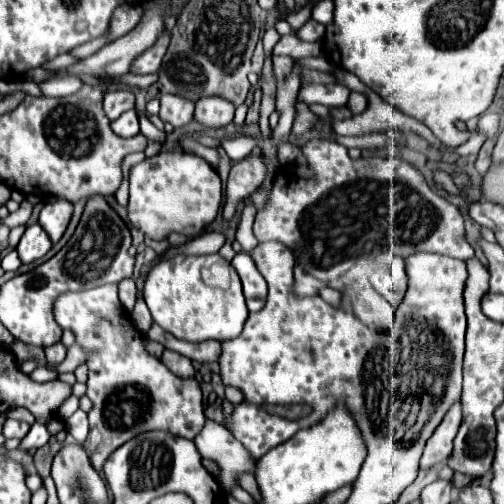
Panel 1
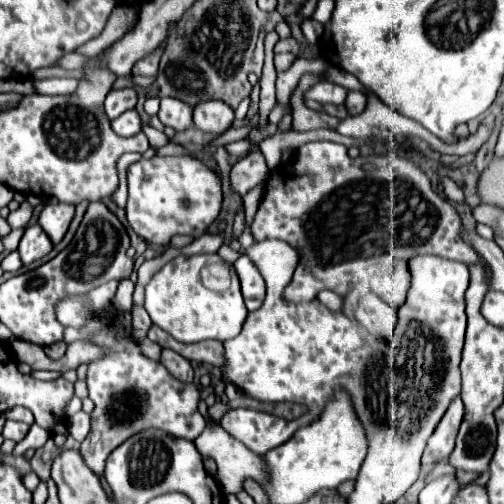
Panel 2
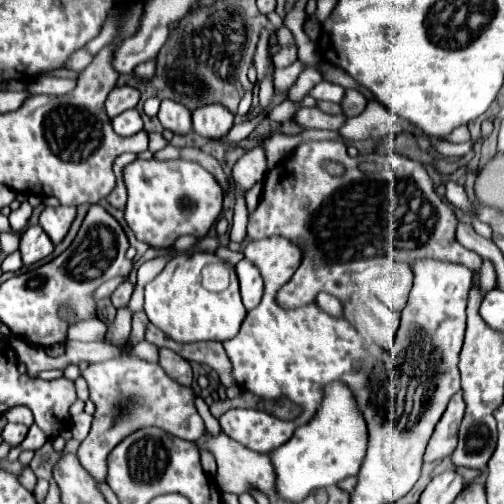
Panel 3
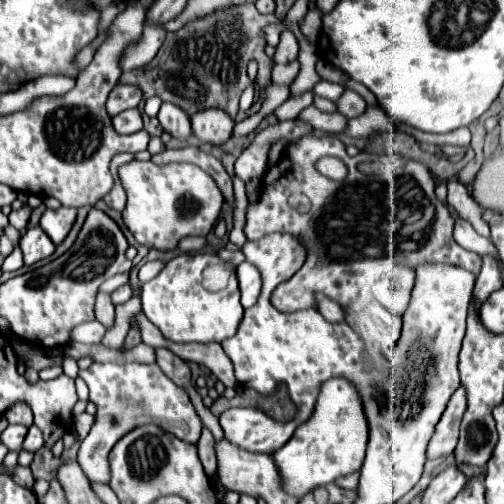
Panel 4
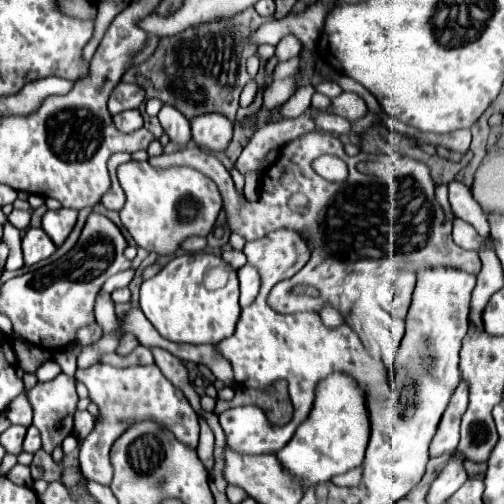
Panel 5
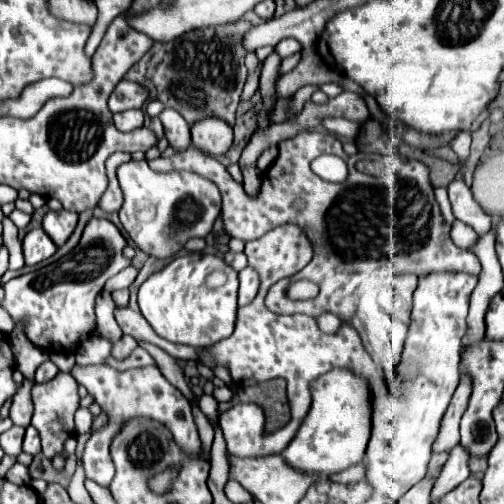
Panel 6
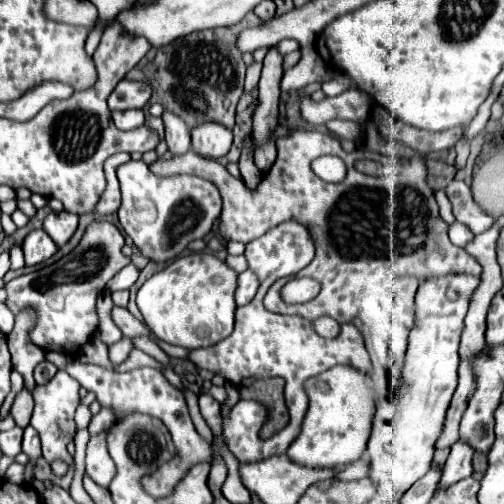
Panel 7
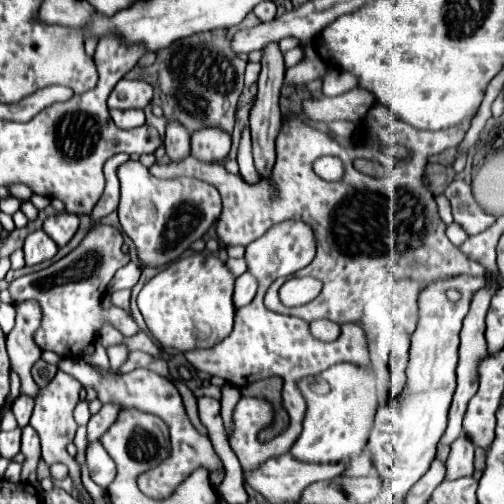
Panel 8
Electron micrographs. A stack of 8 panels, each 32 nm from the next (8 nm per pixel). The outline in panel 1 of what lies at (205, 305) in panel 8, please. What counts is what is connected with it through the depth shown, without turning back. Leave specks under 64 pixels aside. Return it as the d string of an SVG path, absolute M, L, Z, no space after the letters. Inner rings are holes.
M176 254L174 258L158 262L150 270L144 286L144 300L150 308L154 322L160 324L170 334L174 334L176 338L188 342L204 342L204 340L222 342L238 336L248 318L248 308L244 302L240 276L236 274L236 270L232 270L232 284L230 284L230 262L224 260L218 254L210 256Z

